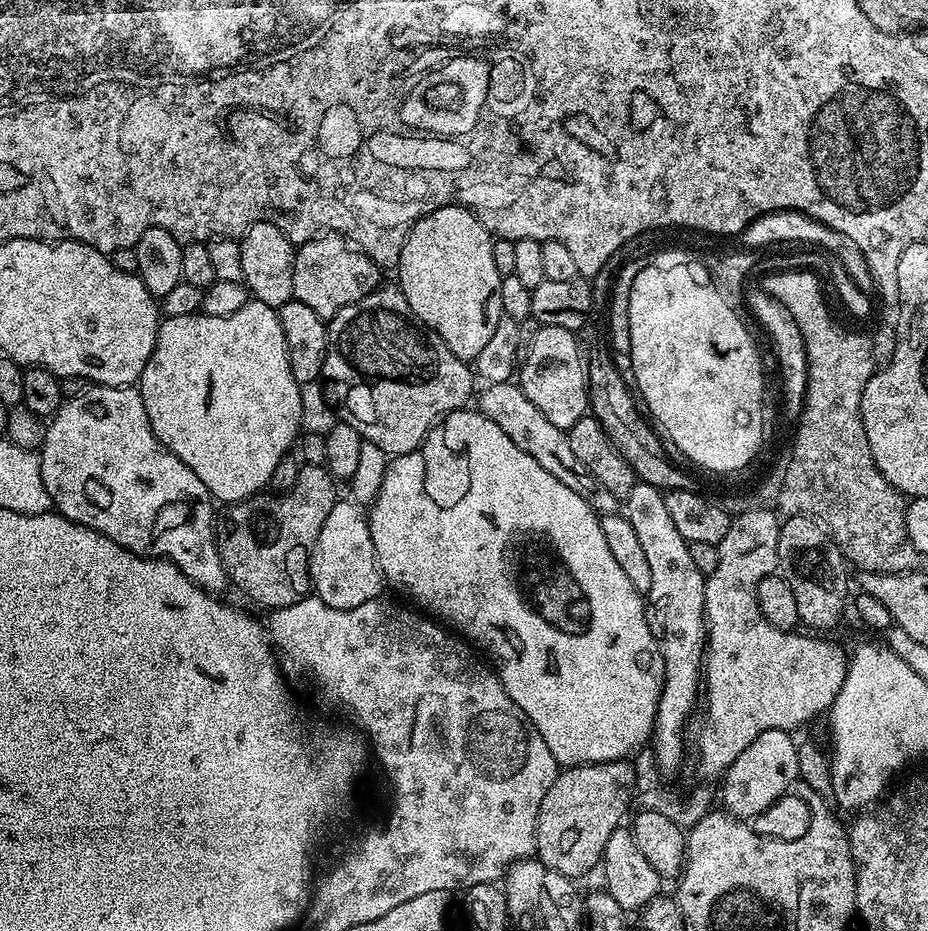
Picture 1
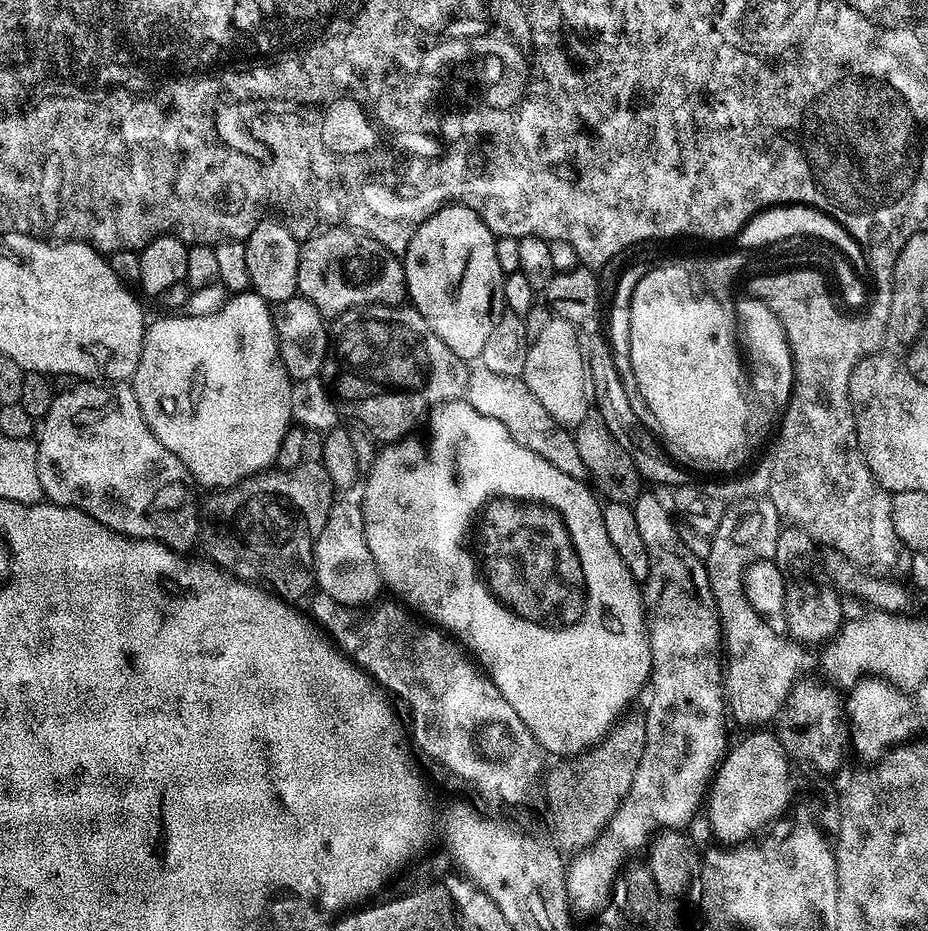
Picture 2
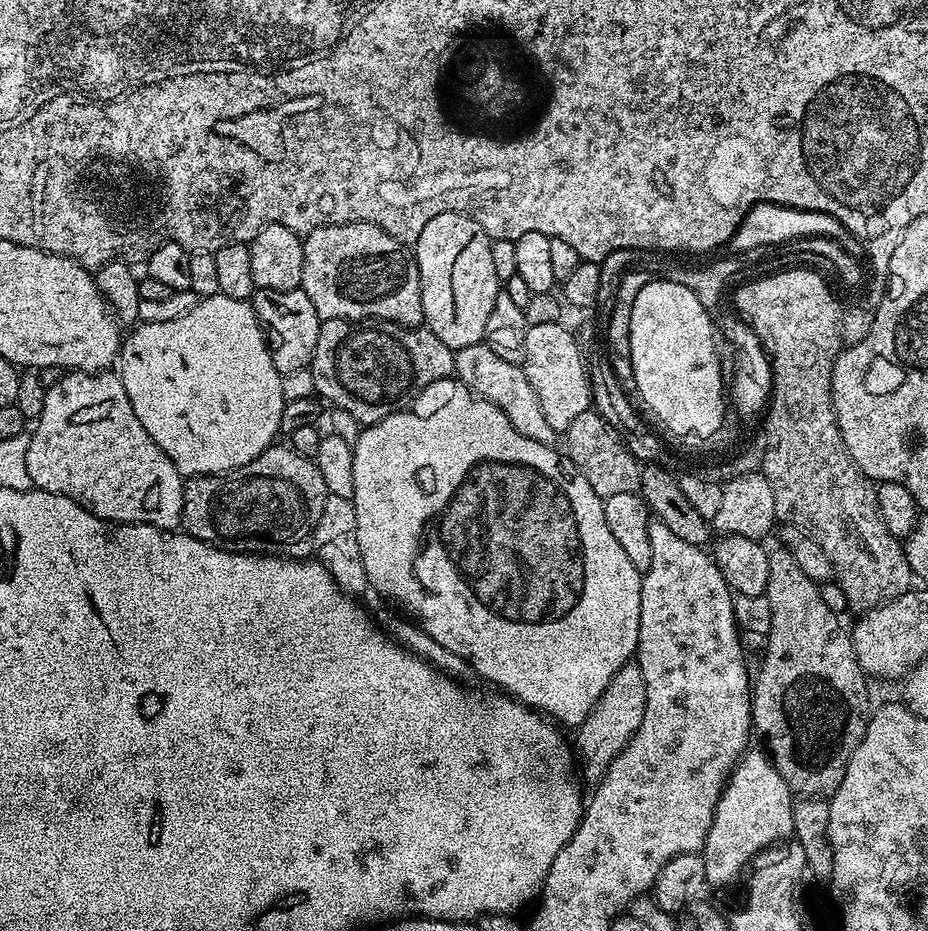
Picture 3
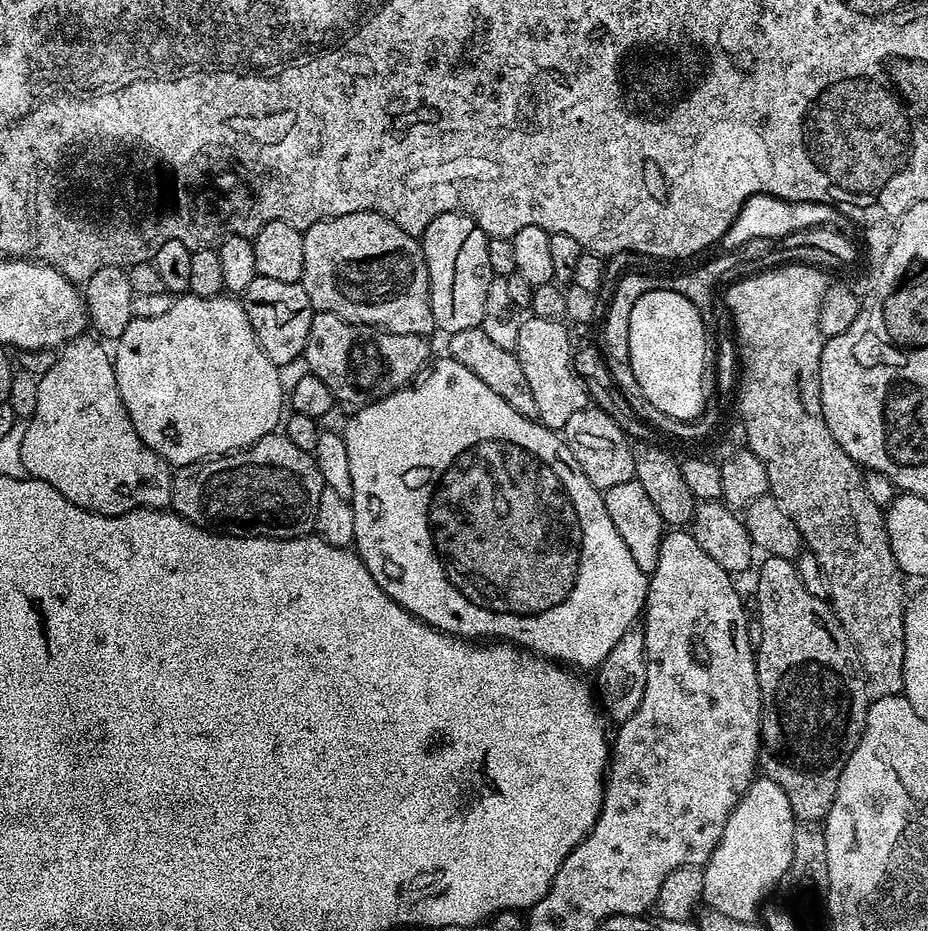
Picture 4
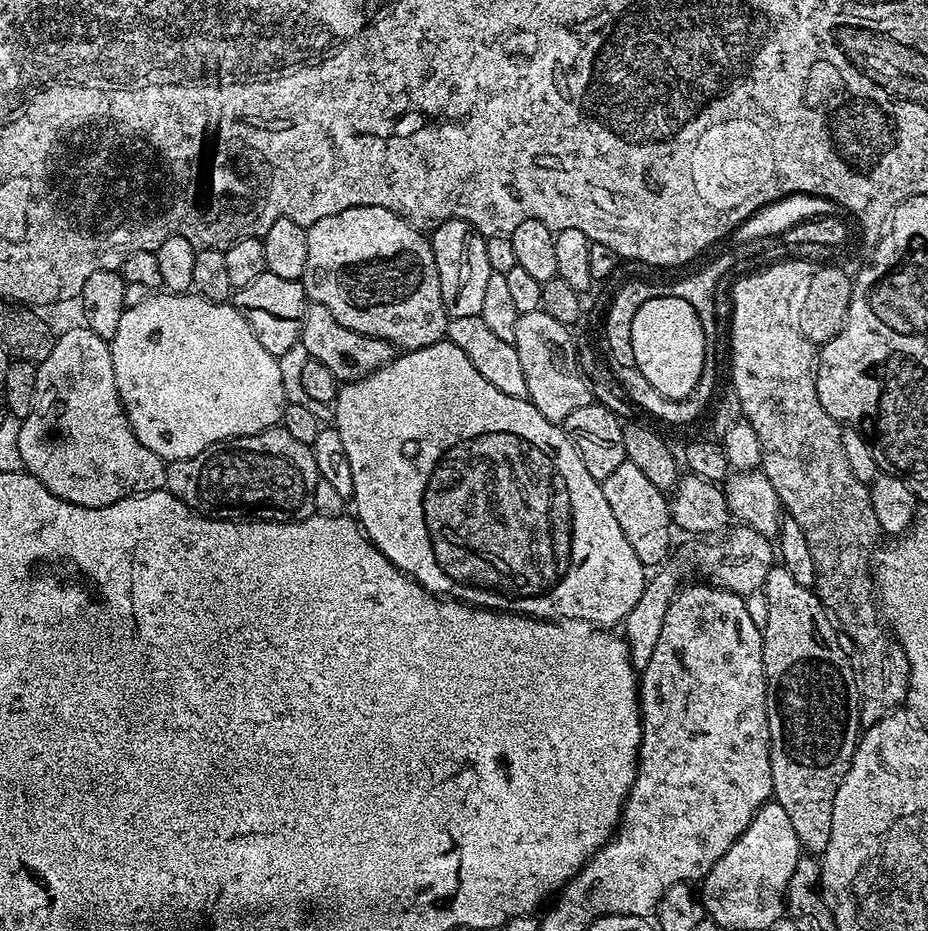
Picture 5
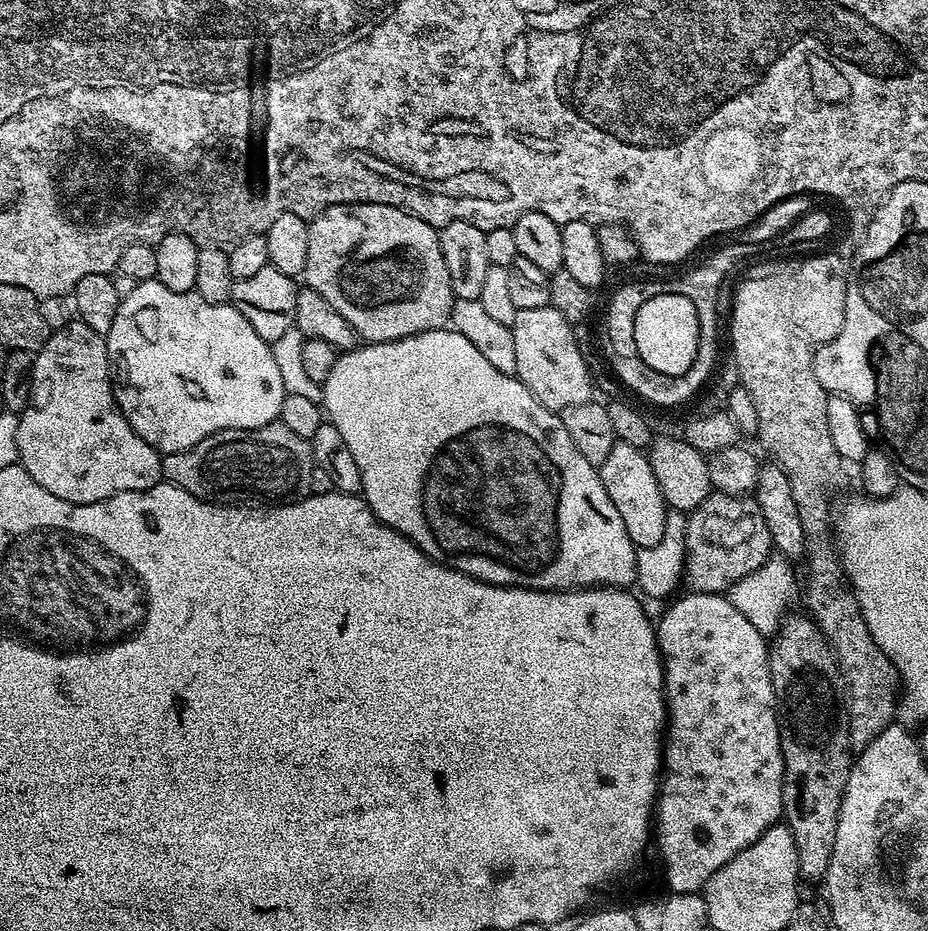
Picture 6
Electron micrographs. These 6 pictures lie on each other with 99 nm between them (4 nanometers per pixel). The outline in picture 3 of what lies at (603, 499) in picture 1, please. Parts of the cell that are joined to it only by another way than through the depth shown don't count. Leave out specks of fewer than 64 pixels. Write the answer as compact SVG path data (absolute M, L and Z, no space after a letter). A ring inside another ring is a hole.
M481 342L455 349L452 366L455 379L460 379L457 381L463 387L481 396L486 402L498 406L498 410L510 418L510 426L514 426L518 434L526 434L526 438L534 438L534 442L551 445L557 443L558 433L546 422L538 397L530 387L530 378L526 378L521 365L504 361L499 354L494 354L494 350L490 350L488 344Z

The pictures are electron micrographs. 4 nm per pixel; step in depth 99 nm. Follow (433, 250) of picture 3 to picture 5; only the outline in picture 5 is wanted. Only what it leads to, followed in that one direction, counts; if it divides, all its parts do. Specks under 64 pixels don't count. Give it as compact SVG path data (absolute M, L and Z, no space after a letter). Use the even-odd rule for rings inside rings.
M445 220L435 225L431 233L434 262L438 266L438 282L442 286L442 302L449 317L478 316L482 310L482 301L486 291L486 282L490 282L493 272L490 262L486 262L485 237L481 236L465 220Z

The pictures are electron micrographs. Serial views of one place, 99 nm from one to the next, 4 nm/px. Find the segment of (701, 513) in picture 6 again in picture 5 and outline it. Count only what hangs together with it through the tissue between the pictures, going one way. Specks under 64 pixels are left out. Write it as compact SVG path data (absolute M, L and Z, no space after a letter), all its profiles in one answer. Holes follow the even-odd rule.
M741 524L731 527L723 538L715 539L718 540L716 542L700 538L687 540L689 541L675 549L671 560L660 570L660 574L653 573L653 578L651 575L644 585L641 598L638 598L634 609L622 622L622 634L627 642L629 660L638 672L644 671L649 665L659 635L662 634L663 619L666 618L670 602L683 585L682 578L694 575L694 578L699 578L713 587L749 596L763 589L766 576L776 562L776 550L771 539Z

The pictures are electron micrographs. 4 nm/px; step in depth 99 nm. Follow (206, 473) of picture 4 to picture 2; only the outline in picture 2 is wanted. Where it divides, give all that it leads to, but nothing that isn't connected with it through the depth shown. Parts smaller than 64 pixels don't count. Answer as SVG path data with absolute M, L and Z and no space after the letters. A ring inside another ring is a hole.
M303 462L292 469L276 466L271 470L255 472L237 484L213 491L205 500L203 497L198 508L198 544L204 547L203 555L207 559L220 568L227 568L233 576L249 582L263 582L289 601L300 602L296 600L302 599L304 595L307 597L313 591L312 549L316 546L322 526L326 526L326 518L333 503L332 483L323 464L319 462Z

